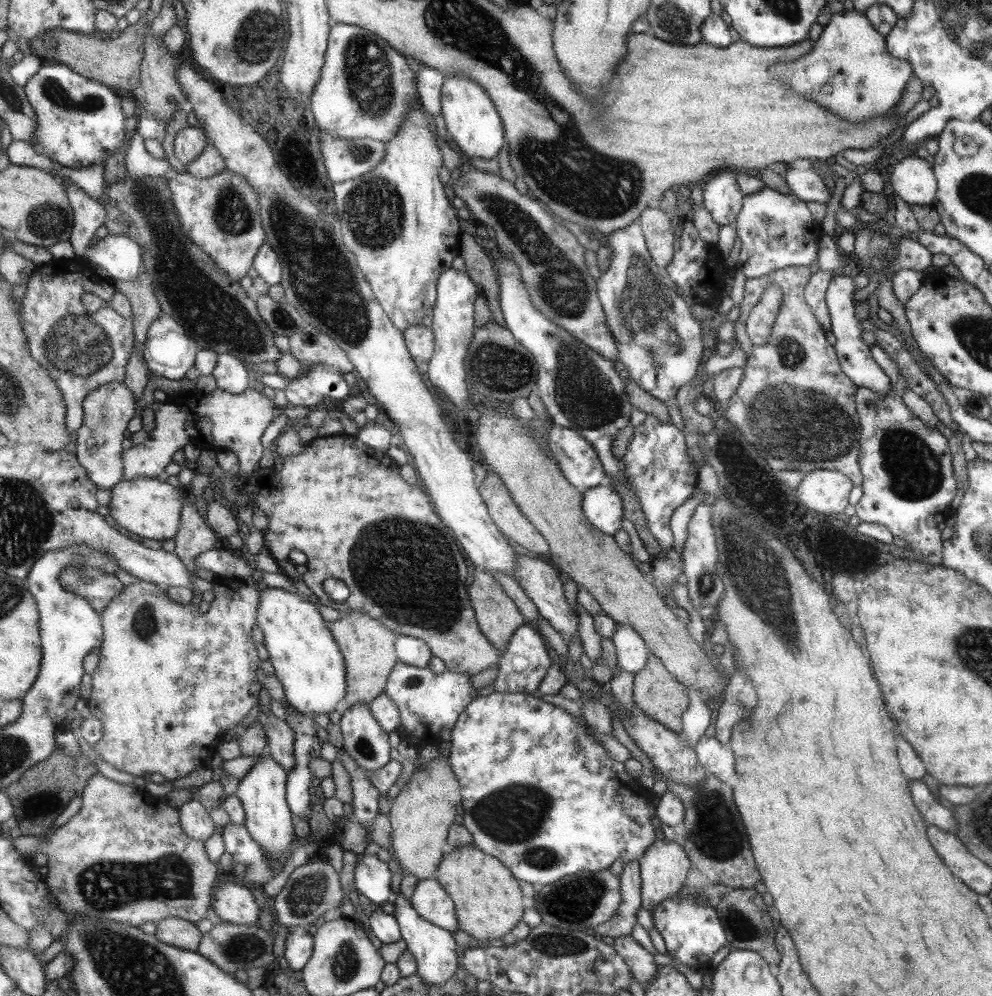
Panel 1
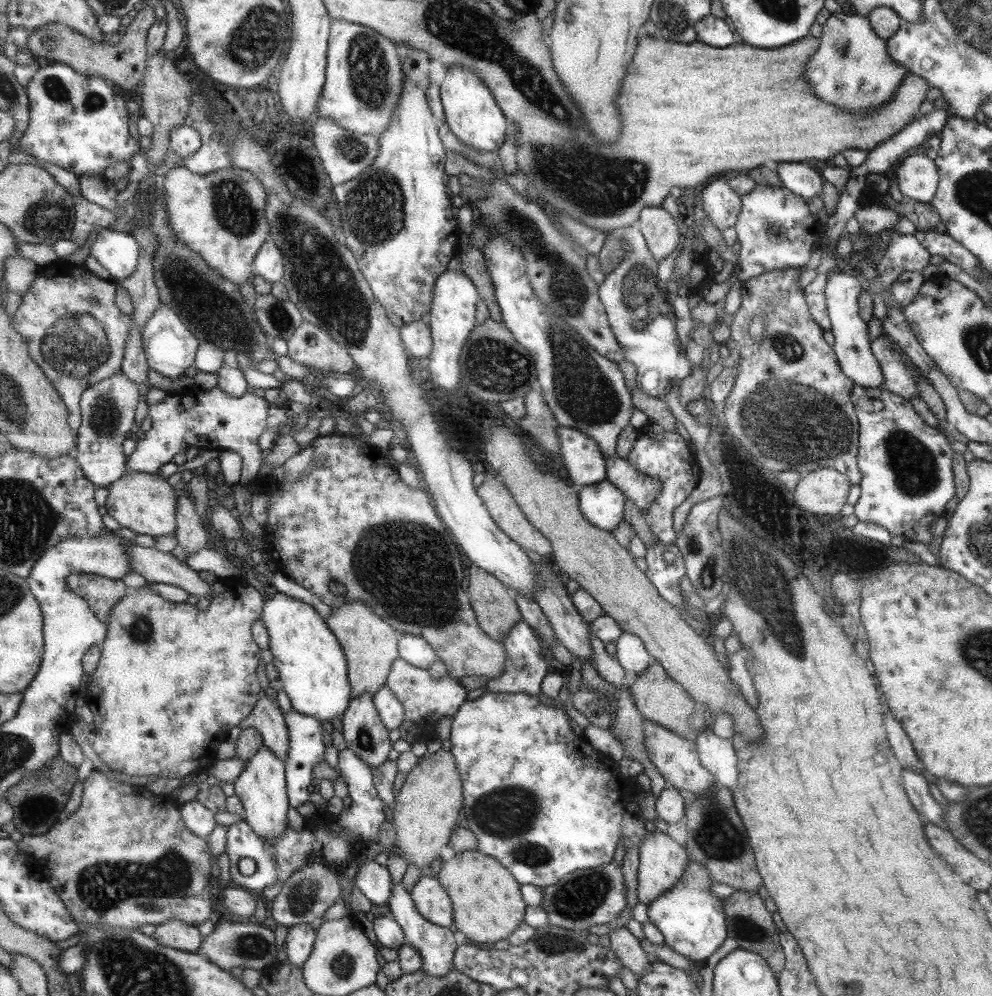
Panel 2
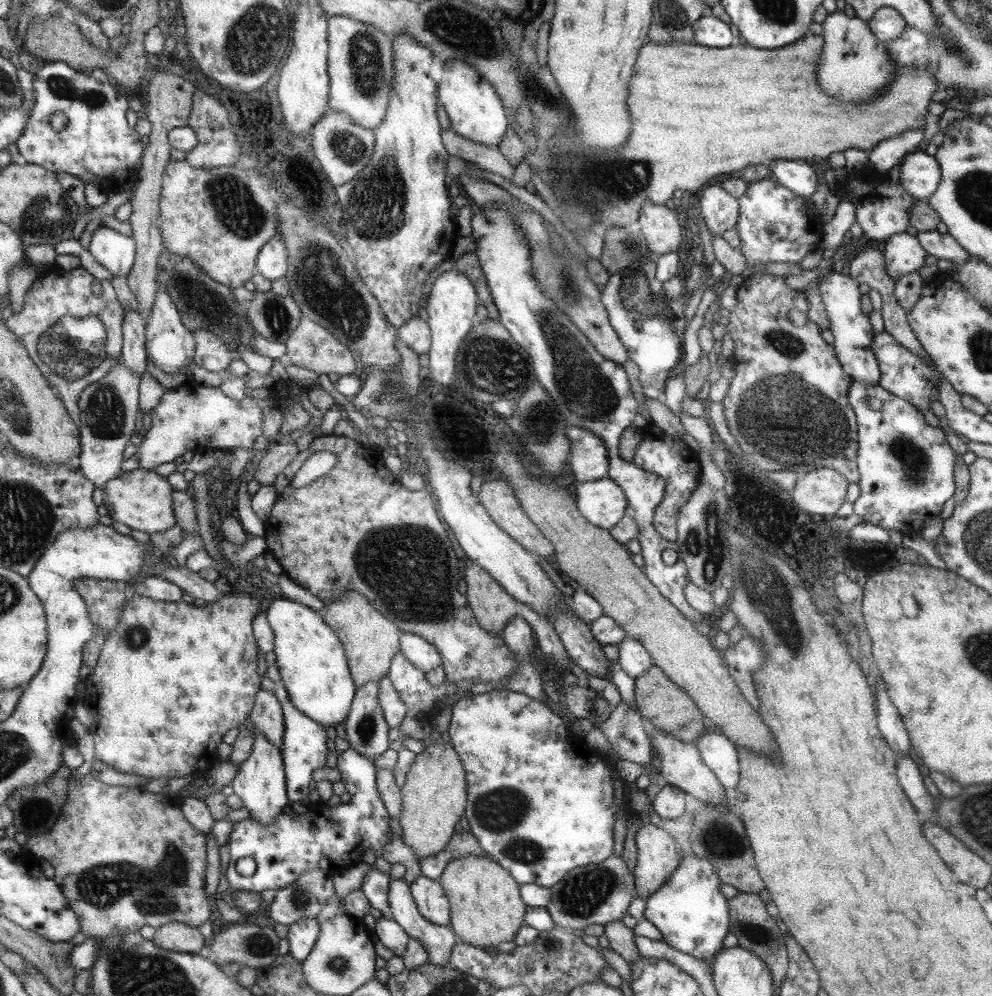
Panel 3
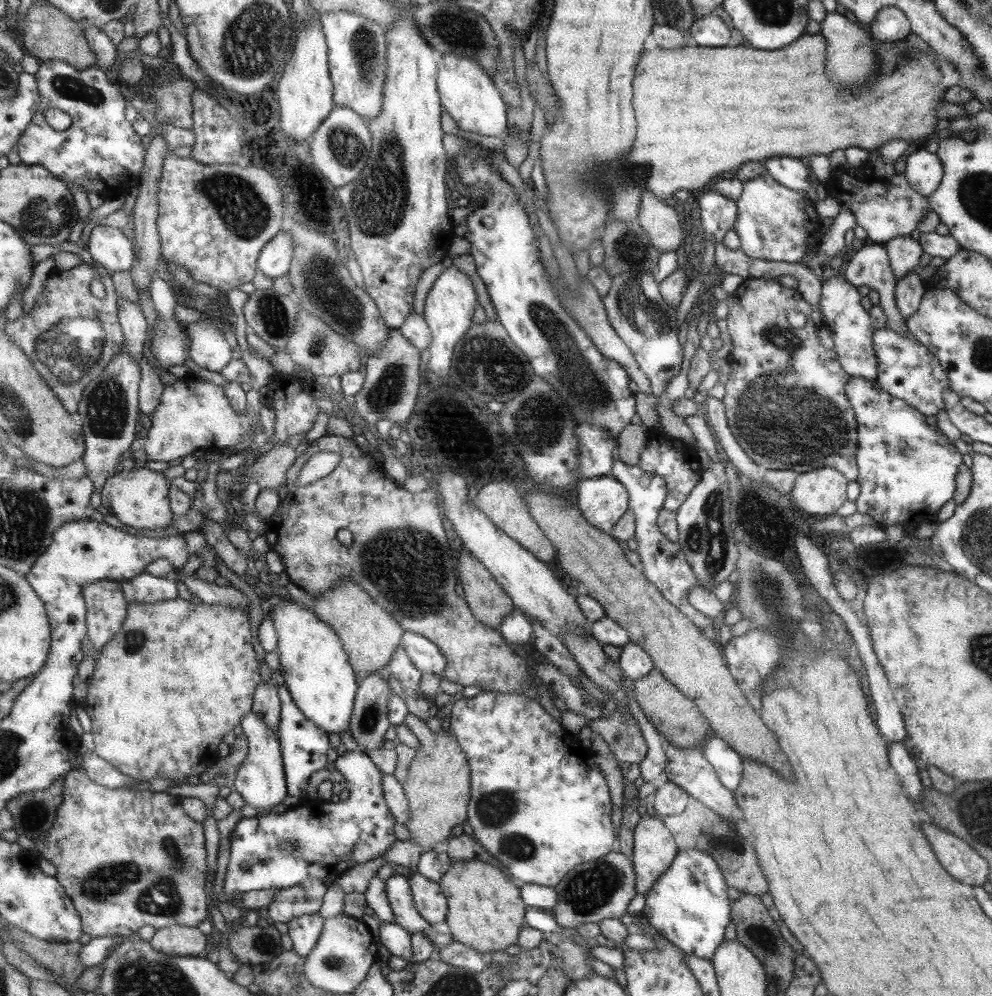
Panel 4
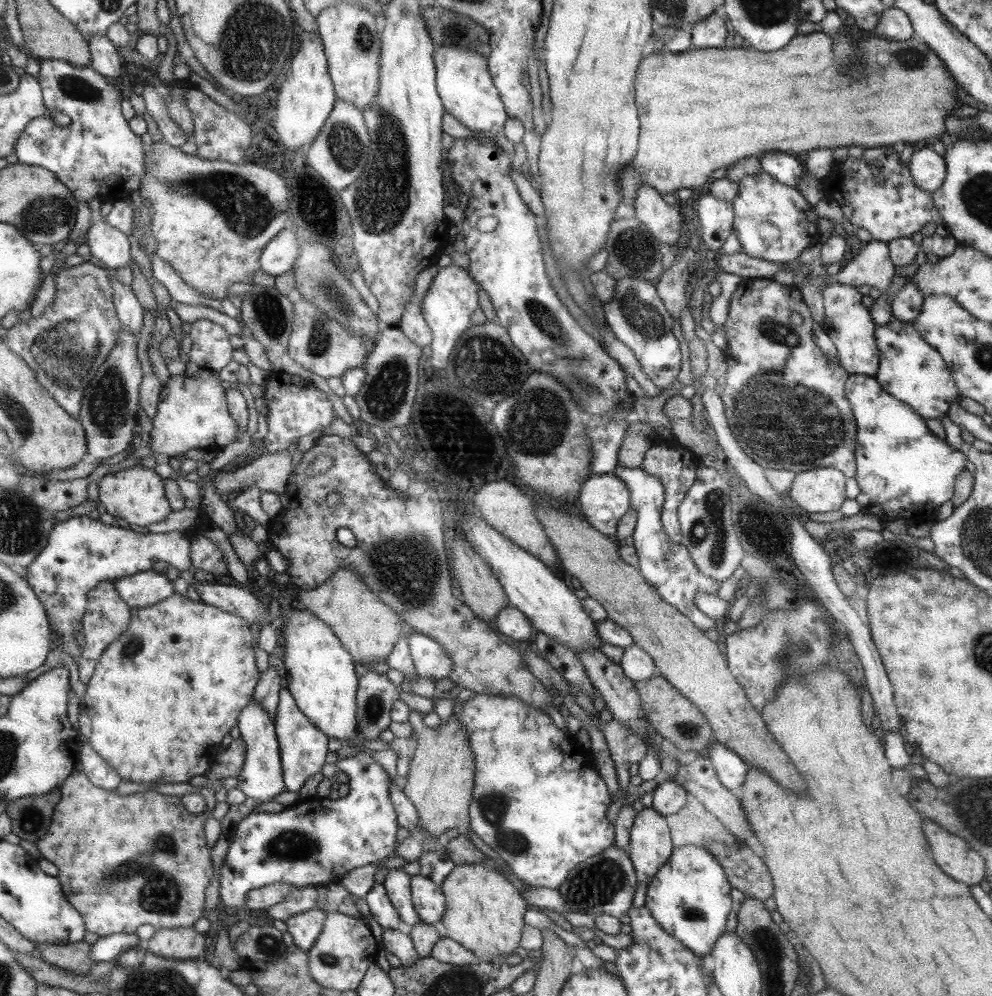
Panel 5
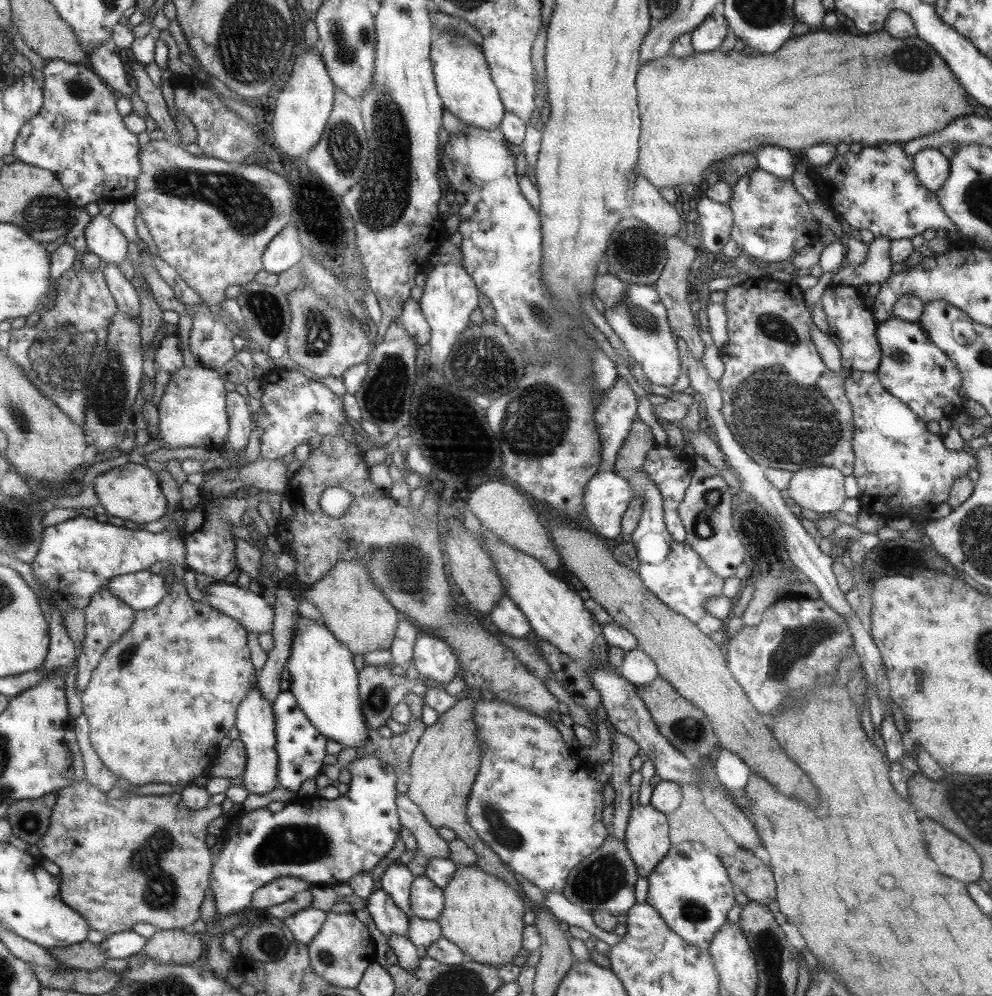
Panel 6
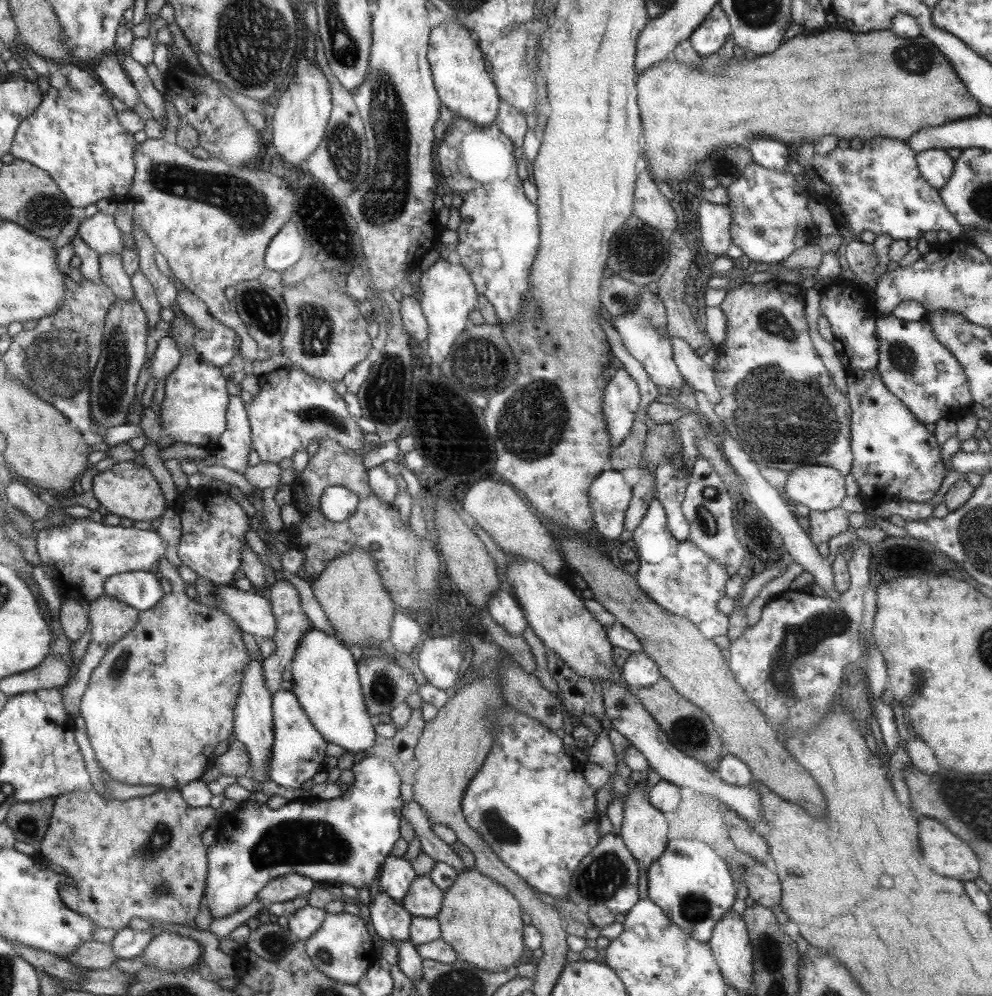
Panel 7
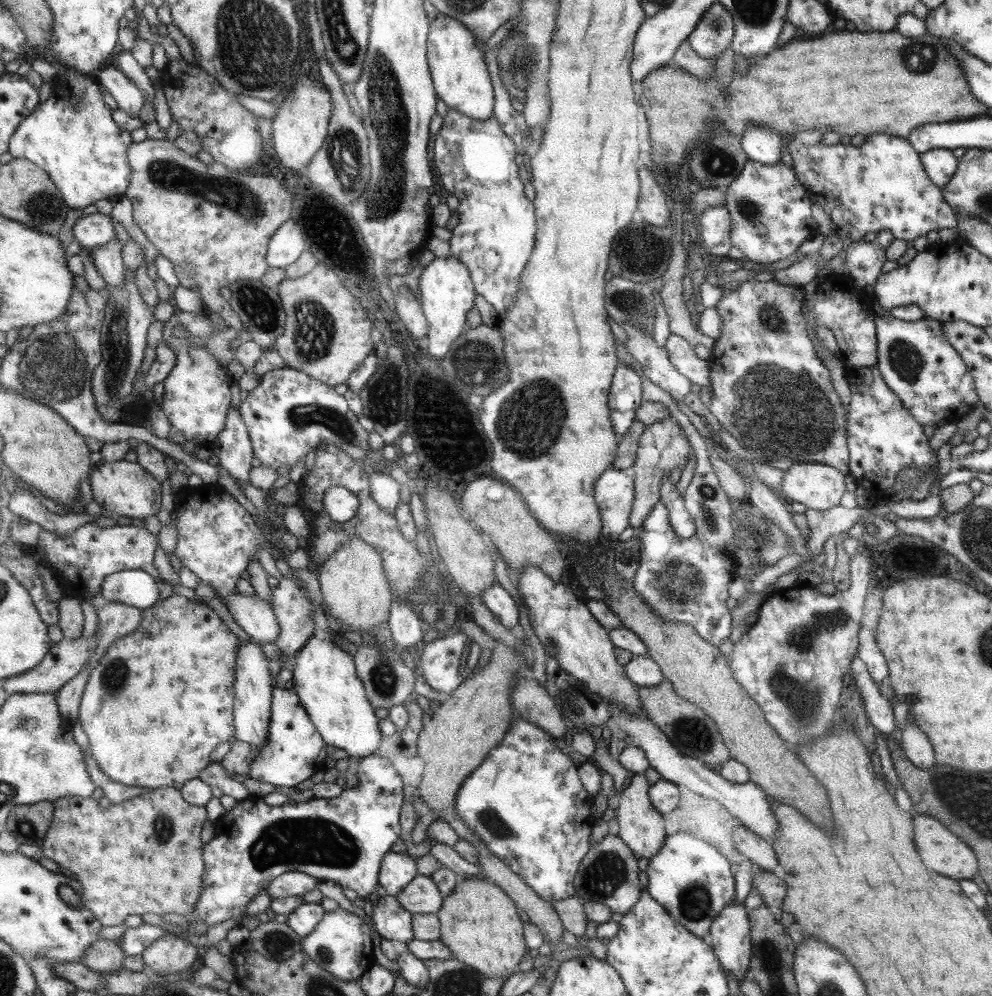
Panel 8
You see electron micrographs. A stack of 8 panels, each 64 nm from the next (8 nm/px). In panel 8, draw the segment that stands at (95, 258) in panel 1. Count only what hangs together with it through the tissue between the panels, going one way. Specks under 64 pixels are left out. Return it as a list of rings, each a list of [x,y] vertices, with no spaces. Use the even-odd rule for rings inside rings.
[[[98,212],[82,214],[72,228],[75,240],[89,250],[109,245],[109,240],[117,238],[111,217],[111,214],[103,215]]]

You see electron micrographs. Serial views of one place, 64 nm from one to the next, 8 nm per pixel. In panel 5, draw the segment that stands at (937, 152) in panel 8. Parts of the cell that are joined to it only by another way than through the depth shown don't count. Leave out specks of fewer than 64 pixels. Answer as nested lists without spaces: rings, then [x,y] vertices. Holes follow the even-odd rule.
[[[920,146],[908,162],[911,181],[924,192],[933,193],[946,179],[946,162],[929,146]]]

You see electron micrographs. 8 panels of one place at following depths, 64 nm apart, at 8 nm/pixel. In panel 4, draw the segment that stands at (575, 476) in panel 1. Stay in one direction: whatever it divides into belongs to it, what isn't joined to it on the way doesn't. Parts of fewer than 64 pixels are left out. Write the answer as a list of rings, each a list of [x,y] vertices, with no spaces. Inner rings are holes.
[[[580,423],[575,427],[579,444],[579,479],[608,476],[618,450],[618,436],[607,434],[597,424]]]

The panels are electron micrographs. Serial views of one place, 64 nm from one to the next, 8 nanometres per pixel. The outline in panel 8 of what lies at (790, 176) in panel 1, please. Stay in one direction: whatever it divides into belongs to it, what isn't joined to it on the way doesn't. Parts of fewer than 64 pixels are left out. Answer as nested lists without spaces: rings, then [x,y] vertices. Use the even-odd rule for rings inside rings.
[[[746,128],[740,138],[740,146],[749,161],[759,164],[775,164],[781,159],[784,139],[767,128]]]

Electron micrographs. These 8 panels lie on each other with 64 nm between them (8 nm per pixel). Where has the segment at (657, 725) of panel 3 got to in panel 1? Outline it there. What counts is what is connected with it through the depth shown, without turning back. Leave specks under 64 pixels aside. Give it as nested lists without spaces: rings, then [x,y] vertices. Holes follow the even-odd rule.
[[[647,651],[645,667],[634,675],[632,682],[632,699],[638,709],[641,709],[645,715],[658,721],[658,724],[665,726],[675,734],[682,731],[683,711],[689,707],[690,697],[687,696],[687,690],[679,680],[665,668],[659,658],[653,656]]]

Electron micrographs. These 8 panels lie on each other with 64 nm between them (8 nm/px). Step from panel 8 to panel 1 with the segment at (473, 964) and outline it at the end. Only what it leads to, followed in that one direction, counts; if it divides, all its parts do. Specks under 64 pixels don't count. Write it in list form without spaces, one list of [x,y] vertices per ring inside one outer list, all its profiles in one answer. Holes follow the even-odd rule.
[[[473,844],[463,845],[442,855],[434,878],[454,901],[457,928],[479,942],[500,939],[522,920],[521,898],[524,896],[519,890],[519,881],[502,861]]]

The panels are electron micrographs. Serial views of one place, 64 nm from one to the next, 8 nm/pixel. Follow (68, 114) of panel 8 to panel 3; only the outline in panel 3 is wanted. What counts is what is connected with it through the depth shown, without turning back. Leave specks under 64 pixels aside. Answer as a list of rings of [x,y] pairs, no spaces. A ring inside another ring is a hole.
[[[50,61],[41,63],[37,71],[35,72],[35,106],[32,111],[32,116],[26,125],[26,132],[19,138],[18,149],[20,154],[25,158],[26,162],[29,164],[35,164],[43,166],[43,168],[50,169],[50,172],[55,172],[57,174],[62,174],[63,172],[67,174],[73,174],[77,176],[80,180],[83,180],[87,183],[93,183],[97,185],[101,190],[106,194],[115,192],[115,184],[113,182],[113,173],[118,170],[126,170],[127,173],[131,175],[135,174],[135,170],[138,170],[140,166],[139,156],[141,156],[141,150],[143,146],[139,144],[140,137],[127,126],[127,97],[125,91],[116,90],[115,86],[111,84],[111,78],[107,76],[106,72],[103,70],[93,70],[93,72],[79,72],[78,69],[74,69],[71,65],[67,64],[66,61]],[[61,112],[67,117],[68,123],[66,126],[58,132],[53,130],[51,126],[51,116]]]

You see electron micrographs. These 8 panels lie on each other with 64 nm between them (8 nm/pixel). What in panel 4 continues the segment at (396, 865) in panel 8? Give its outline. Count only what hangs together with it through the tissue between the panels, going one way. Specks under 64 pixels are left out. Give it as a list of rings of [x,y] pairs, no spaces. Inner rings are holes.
[[[393,873],[384,881],[384,885],[391,912],[394,913],[393,923],[405,928],[410,935],[413,932],[419,932],[421,936],[425,936],[433,944],[434,955],[439,948],[451,942],[452,938],[449,933],[443,934],[432,928],[431,924],[427,923],[415,908],[407,876]]]

